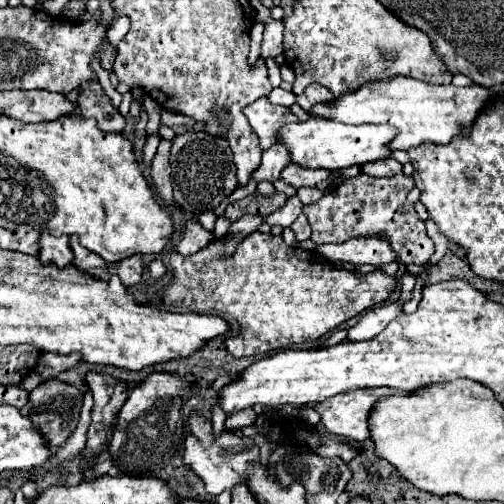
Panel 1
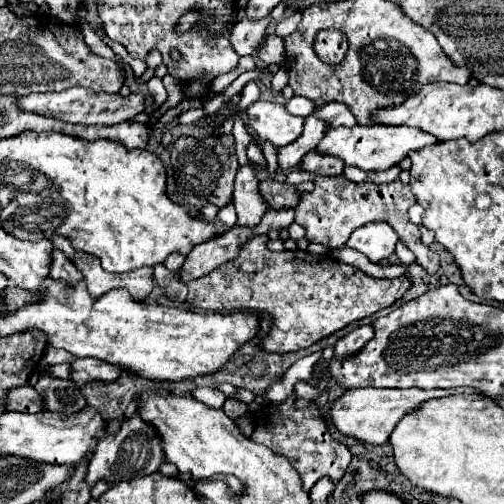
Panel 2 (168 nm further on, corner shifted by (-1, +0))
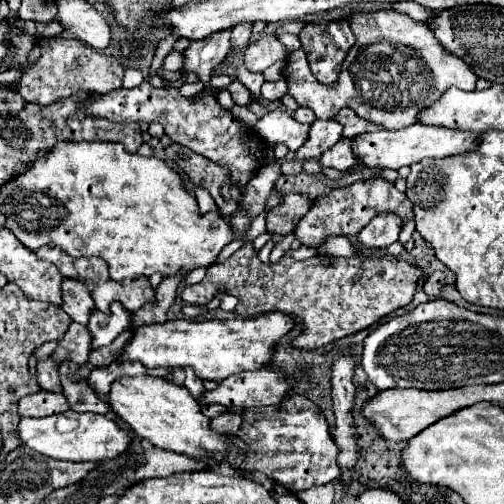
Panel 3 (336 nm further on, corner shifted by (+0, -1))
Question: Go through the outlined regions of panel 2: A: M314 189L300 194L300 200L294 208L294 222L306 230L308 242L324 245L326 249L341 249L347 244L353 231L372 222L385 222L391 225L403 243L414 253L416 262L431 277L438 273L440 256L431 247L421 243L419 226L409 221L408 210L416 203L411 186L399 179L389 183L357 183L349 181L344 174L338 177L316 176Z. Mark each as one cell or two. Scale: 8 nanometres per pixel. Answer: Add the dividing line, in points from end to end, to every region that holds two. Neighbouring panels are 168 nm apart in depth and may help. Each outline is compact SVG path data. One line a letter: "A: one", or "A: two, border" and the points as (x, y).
A: one

